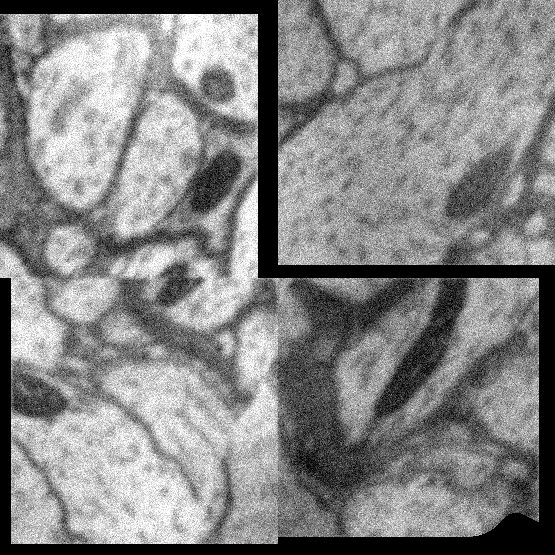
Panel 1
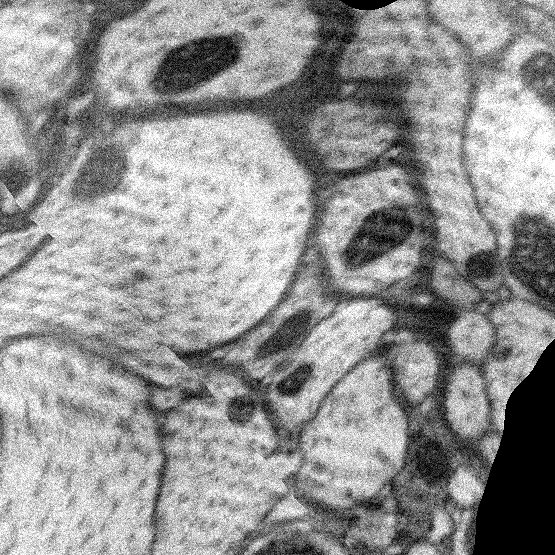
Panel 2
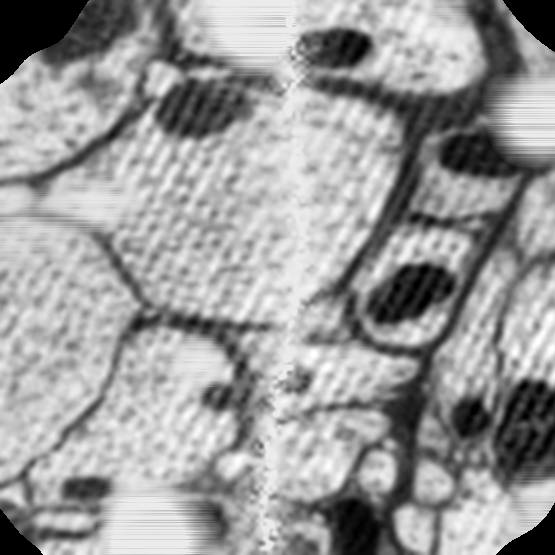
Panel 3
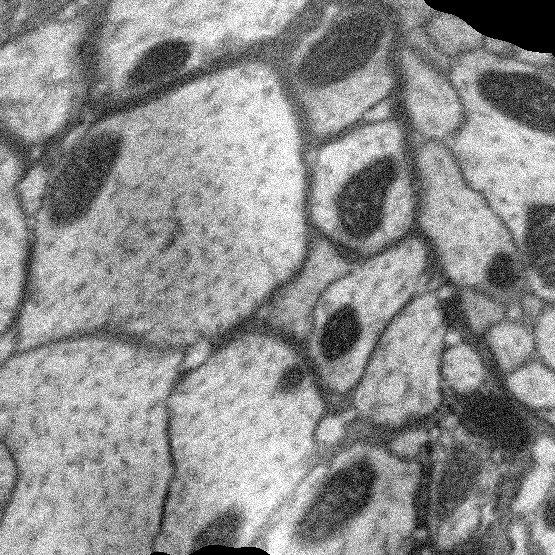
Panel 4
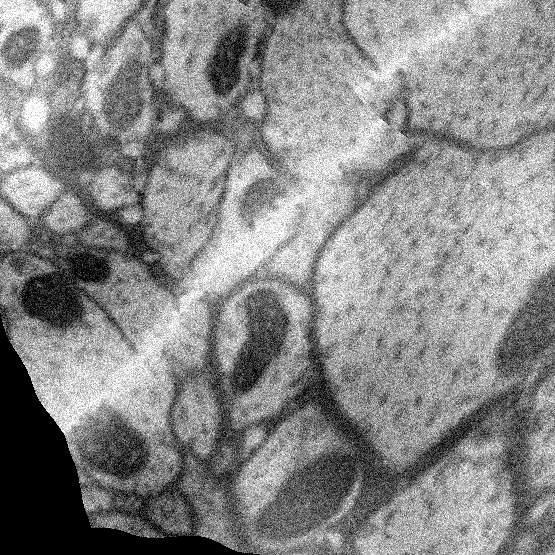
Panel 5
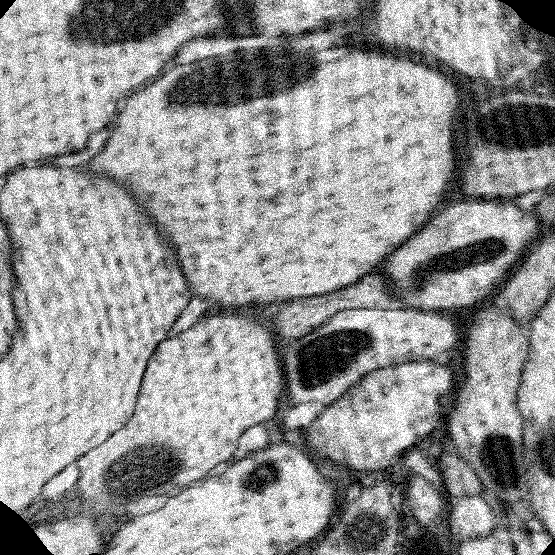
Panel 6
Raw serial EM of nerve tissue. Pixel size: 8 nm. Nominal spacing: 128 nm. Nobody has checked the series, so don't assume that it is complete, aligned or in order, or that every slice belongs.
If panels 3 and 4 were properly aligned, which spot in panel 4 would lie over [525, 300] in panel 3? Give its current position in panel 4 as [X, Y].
[456, 143]

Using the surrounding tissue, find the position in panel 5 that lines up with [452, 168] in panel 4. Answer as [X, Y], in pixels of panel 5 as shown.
[190, 364]

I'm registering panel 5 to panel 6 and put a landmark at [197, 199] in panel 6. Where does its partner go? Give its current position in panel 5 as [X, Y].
[474, 234]

